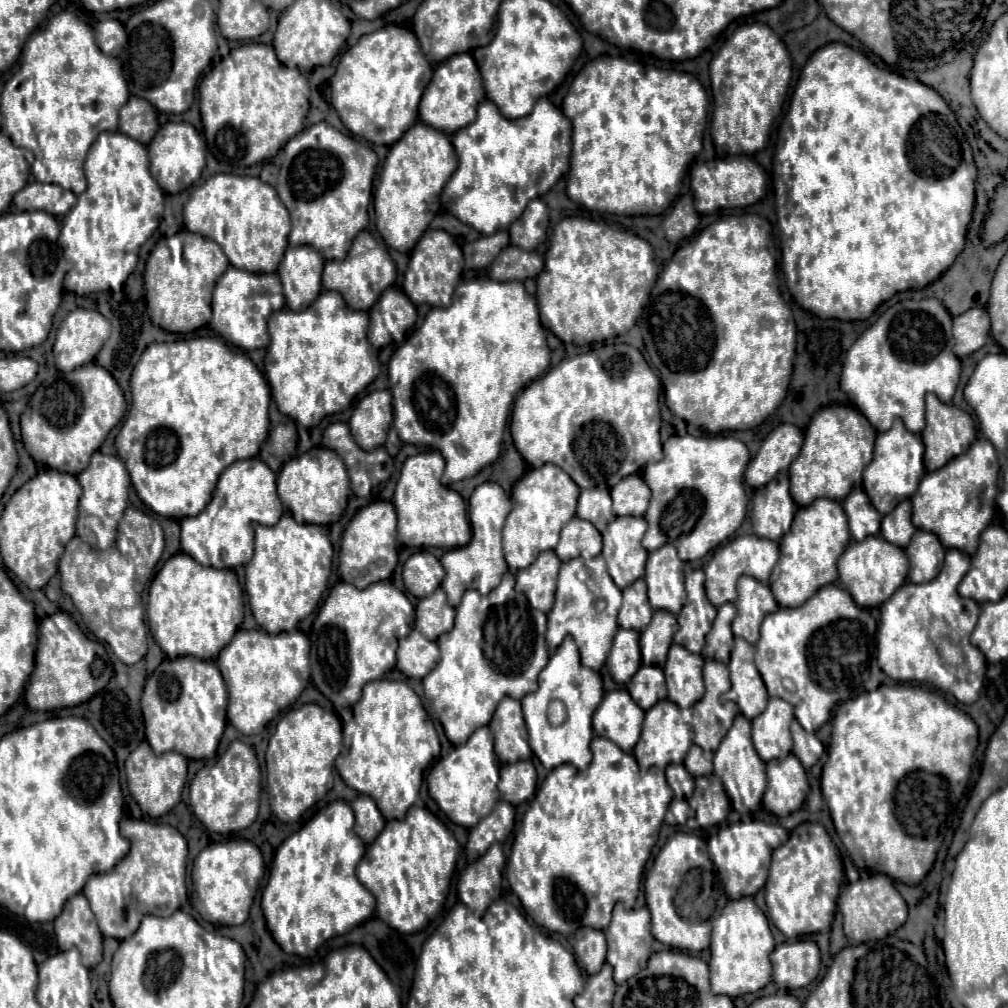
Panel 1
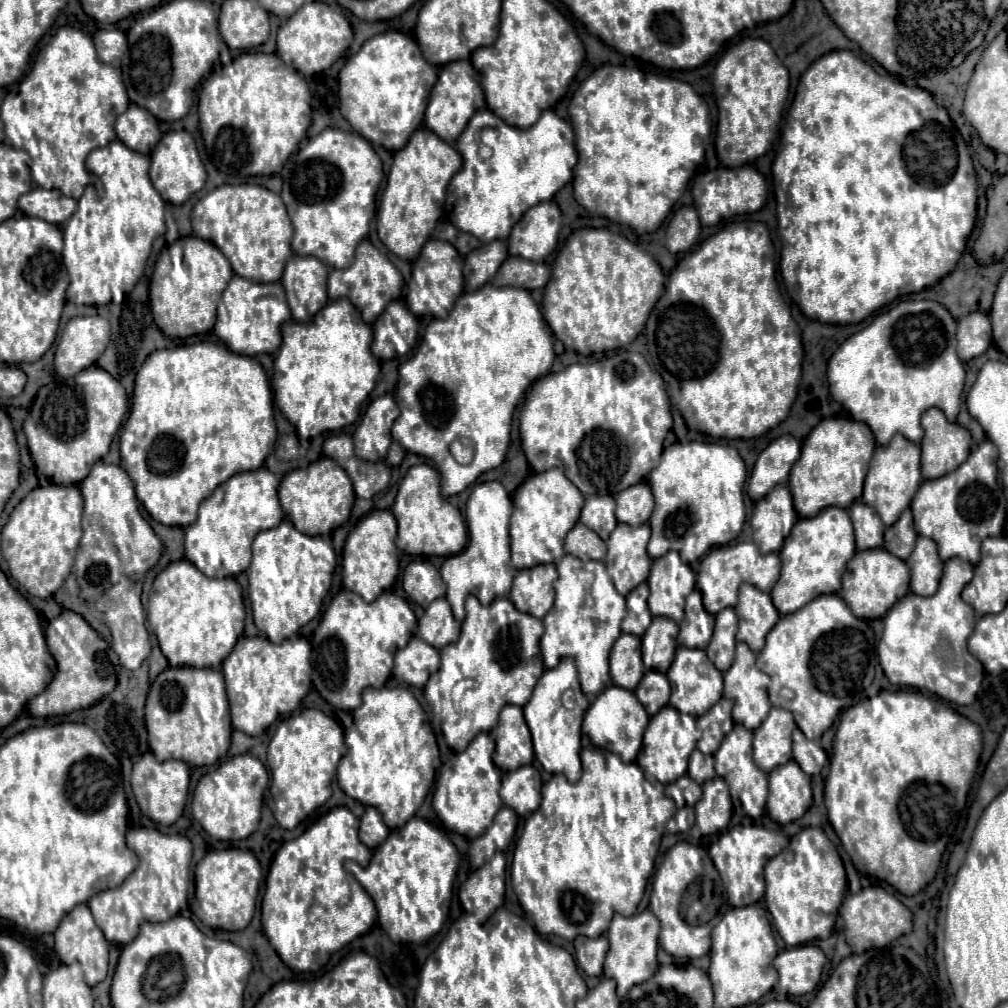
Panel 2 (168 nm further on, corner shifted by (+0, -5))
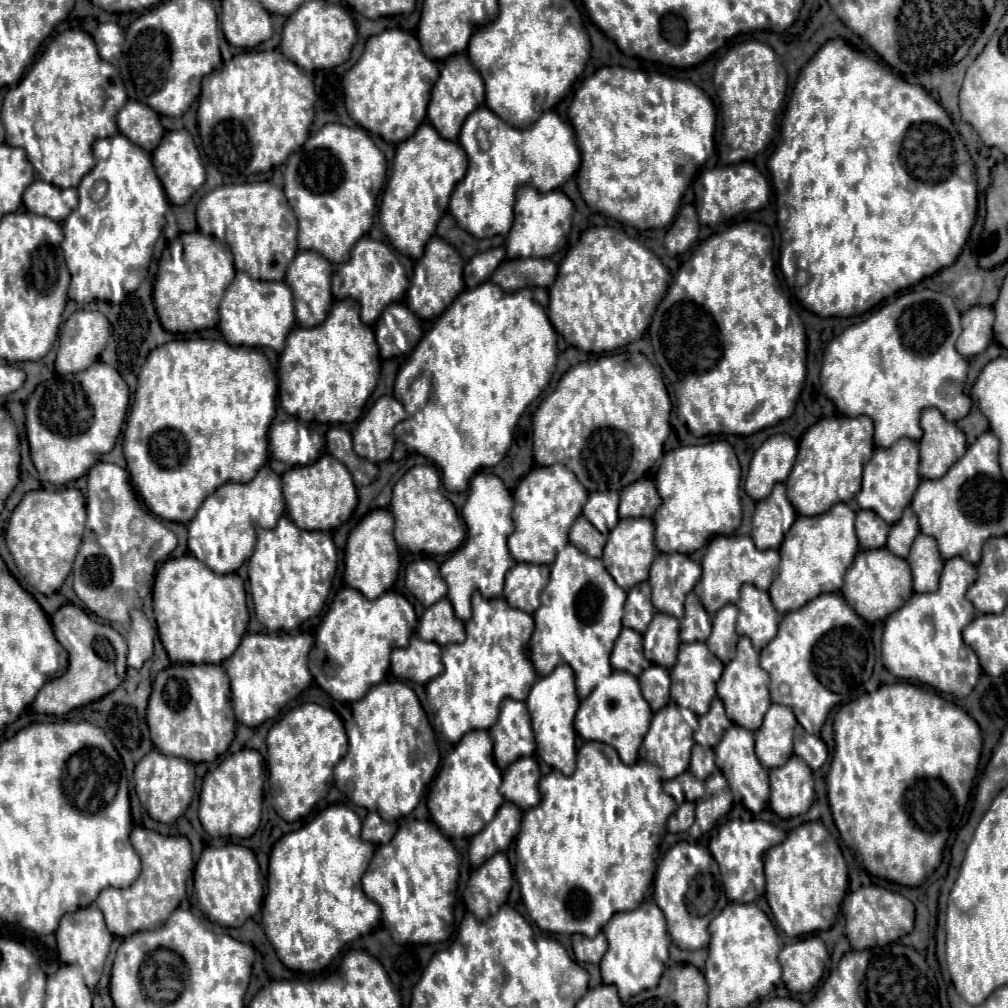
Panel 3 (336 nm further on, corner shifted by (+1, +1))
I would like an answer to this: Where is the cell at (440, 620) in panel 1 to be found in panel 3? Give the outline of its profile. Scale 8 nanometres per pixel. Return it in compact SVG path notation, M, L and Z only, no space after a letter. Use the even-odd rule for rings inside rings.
M441 599L423 613L417 625L417 635L425 641L433 641L443 647L447 643L465 641L465 625L461 619L455 617L449 599Z

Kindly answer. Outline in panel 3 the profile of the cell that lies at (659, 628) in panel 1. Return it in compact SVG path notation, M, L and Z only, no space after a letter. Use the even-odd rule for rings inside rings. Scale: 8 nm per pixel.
M655 613L649 629L643 635L645 639L645 657L651 663L671 669L677 661L679 651L679 621L665 613Z

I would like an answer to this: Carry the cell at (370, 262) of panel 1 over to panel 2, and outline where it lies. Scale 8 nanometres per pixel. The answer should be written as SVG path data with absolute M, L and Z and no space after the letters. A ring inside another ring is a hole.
M364 239L356 247L356 259L350 267L332 269L328 275L328 297L330 299L348 297L350 303L360 311L360 315L366 323L374 323L374 319L386 309L386 305L400 297L400 291L402 291L400 271L368 239Z

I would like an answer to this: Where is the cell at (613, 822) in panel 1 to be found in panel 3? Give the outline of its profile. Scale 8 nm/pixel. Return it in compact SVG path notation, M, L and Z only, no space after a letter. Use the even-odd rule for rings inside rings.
M587 741L579 751L577 751L577 769L573 775L565 777L563 773L557 773L551 771L549 775L545 775L539 783L539 791L543 795L541 803L529 811L525 811L523 815L523 823L521 823L521 833L517 837L517 865L515 865L515 875L517 875L517 881L519 881L519 887L521 887L521 897L523 897L523 903L525 903L525 909L529 913L529 917L535 921L535 925L541 929L541 931L549 931L549 933L583 933L587 937L595 937L603 925L609 921L609 917L613 917L613 913L619 913L619 911L629 911L629 909L637 909L637 905L641 905L643 901L643 895L653 879L653 869L655 869L655 863L653 863L653 855L659 847L659 841L661 837L667 833L667 819L671 813L675 813L677 809L677 803L673 801L671 795L667 795L661 787L661 769L649 761L637 761L635 765L625 765L617 751L611 747L611 745L605 745L605 743L599 743L599 741Z

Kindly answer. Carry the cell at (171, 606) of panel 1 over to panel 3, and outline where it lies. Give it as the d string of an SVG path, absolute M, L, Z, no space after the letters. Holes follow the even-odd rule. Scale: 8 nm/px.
M193 555L169 559L159 567L153 607L159 637L171 663L221 663L229 659L249 623L243 579L237 573L213 573Z

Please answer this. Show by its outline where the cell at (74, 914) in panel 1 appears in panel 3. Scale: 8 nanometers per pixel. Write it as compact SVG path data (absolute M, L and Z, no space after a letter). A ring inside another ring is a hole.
M89 905L85 909L75 911L75 913L67 913L67 915L63 915L61 925L59 925L55 935L57 935L59 959L63 963L67 963L67 965L71 965L71 963L79 965L81 973L85 977L87 987L93 991L95 985L99 983L99 977L101 977L101 971L103 971L103 965L105 965L107 953L109 953L109 947L111 947L111 941L113 941L113 935L105 927L103 913L95 905Z

